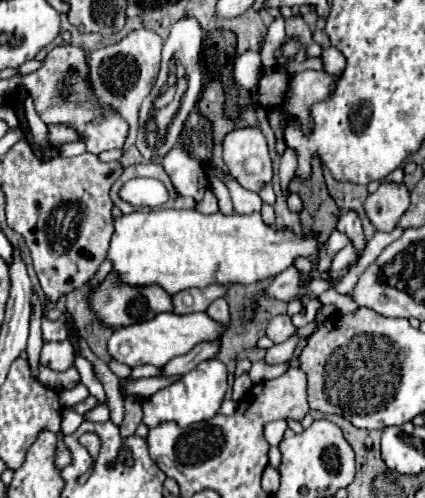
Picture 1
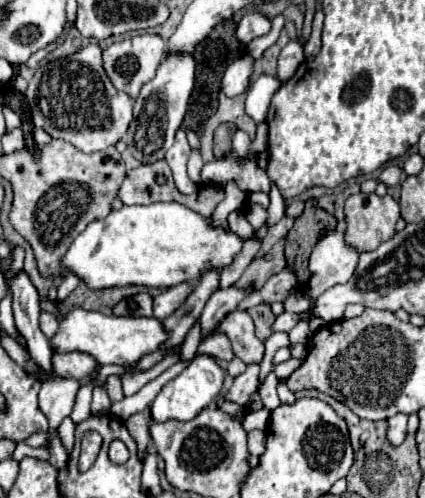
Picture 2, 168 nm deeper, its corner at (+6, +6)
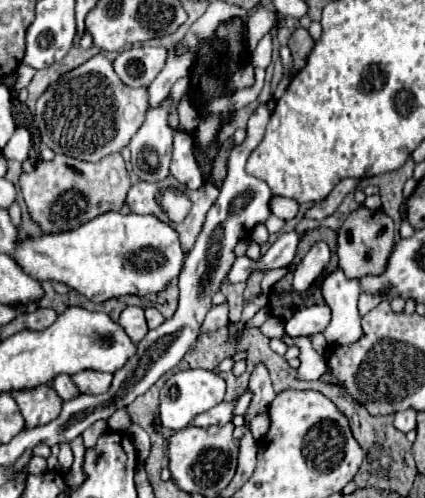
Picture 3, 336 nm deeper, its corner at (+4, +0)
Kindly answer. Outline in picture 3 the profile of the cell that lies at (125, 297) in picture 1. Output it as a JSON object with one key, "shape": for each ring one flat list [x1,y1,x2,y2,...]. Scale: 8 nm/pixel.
{"shape":[[128,306,128,308,124,308,124,312,120,314,118,324,126,330,126,334,134,342,140,342,142,336,146,336,146,332,148,332,144,308,140,308,140,306]]}

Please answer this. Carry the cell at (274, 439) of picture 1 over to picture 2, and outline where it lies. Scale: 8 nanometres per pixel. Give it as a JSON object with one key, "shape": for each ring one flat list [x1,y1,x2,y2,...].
{"shape":[[258,410,258,412,248,412,246,418,242,420,242,426,246,432,250,430,266,430,270,422,270,410]]}

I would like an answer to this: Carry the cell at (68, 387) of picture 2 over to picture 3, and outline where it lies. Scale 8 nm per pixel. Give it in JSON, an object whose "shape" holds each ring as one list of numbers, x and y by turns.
{"shape":[[32,456,30,462,24,466,22,472,26,474,42,474,46,470,46,458,40,458,40,456]]}

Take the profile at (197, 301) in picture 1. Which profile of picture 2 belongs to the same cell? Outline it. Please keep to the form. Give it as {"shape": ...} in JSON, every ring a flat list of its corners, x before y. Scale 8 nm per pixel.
{"shape":[[184,282,184,284,172,286,172,288,168,288,166,292,158,294,158,296,154,298,154,318,160,318,160,320,168,318,168,316,186,300,186,296,188,296,190,292,192,292,192,286]]}

